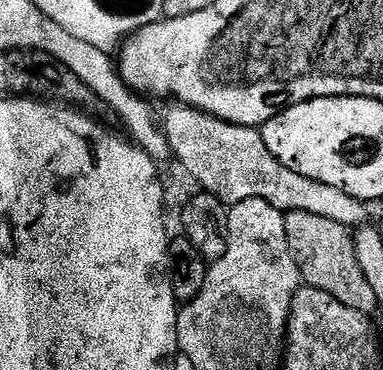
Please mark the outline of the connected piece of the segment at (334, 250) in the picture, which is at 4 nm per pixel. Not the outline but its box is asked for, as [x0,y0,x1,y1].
[283,211,353,304]

